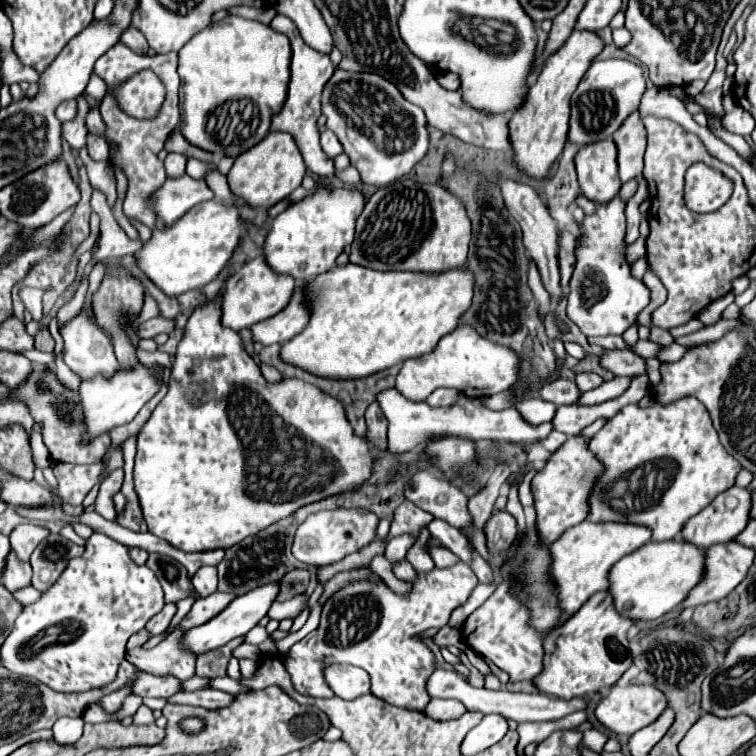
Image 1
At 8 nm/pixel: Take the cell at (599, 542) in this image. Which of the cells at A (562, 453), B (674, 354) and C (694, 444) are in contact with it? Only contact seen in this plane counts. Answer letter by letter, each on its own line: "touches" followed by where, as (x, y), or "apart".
A: touches (567, 530)
B: apart
C: touches (623, 522)

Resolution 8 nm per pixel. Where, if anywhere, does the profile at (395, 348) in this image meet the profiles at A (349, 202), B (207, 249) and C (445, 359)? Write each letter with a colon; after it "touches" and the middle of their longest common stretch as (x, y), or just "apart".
A: touches (319, 274)
B: apart
C: touches (433, 348)

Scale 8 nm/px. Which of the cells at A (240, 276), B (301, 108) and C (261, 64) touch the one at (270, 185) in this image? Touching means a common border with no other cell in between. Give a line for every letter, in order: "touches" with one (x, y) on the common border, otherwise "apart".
A: apart
B: touches (296, 144)
C: touches (253, 146)

